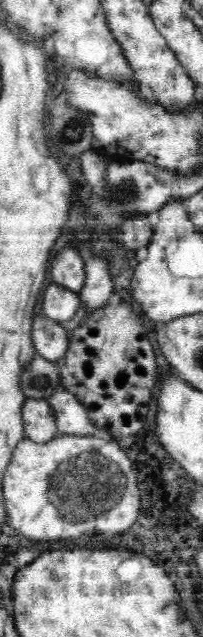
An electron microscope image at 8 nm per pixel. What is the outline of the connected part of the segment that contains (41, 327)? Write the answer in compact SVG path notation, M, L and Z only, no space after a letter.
M33 317L31 339L36 357L55 363L64 357L70 340L61 323L47 317Z

